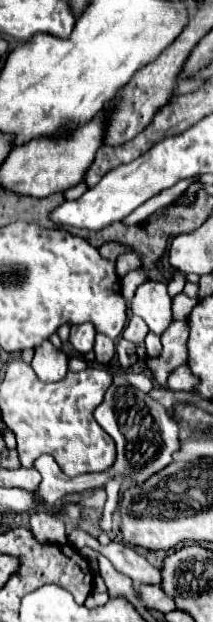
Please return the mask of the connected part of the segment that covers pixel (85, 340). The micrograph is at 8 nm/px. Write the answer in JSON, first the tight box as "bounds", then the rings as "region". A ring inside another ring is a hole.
{"bounds":[69,323,95,355],"region":[[[91,323],[73,325],[69,341],[75,347],[75,351],[79,351],[81,355],[89,353],[93,349],[93,343],[95,343],[95,327]]]}

